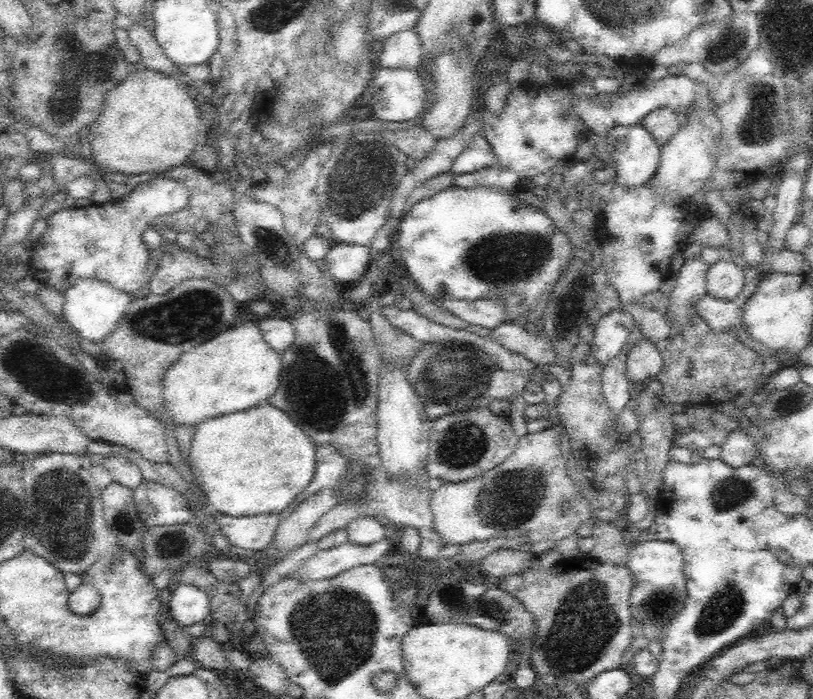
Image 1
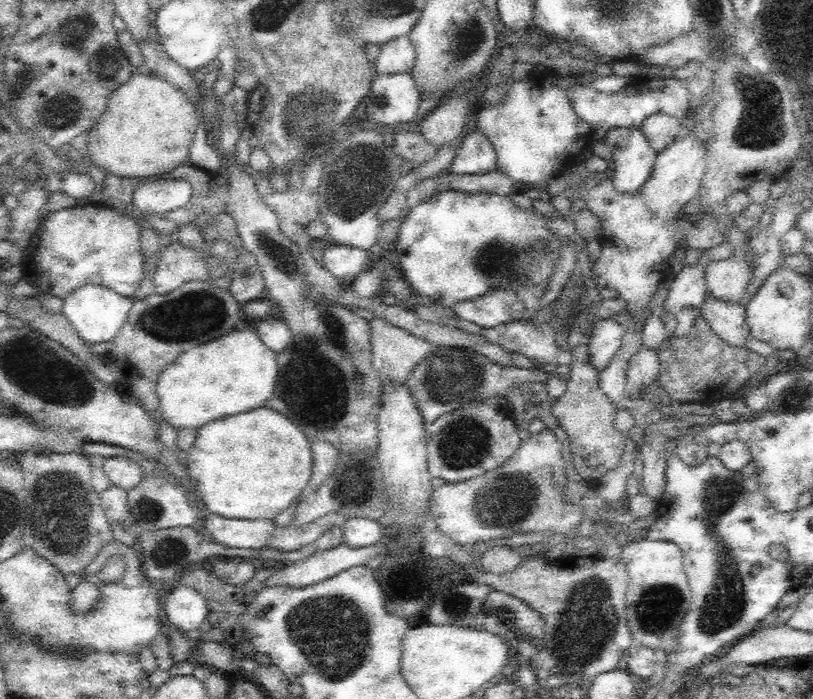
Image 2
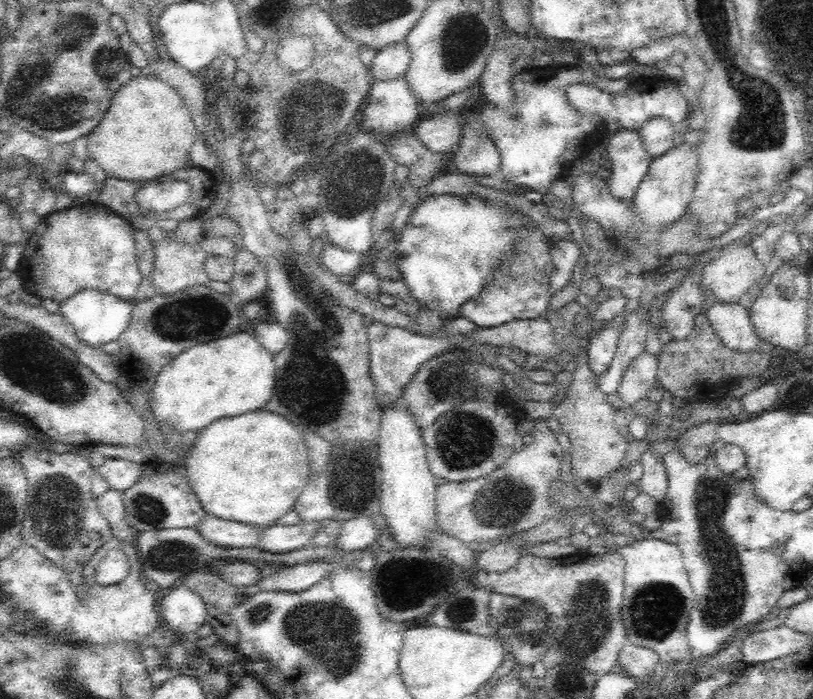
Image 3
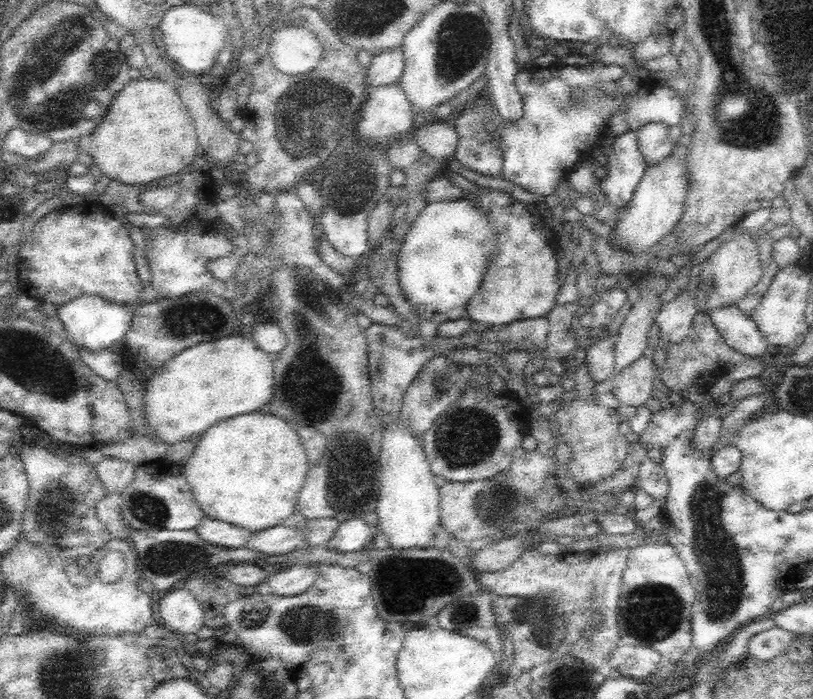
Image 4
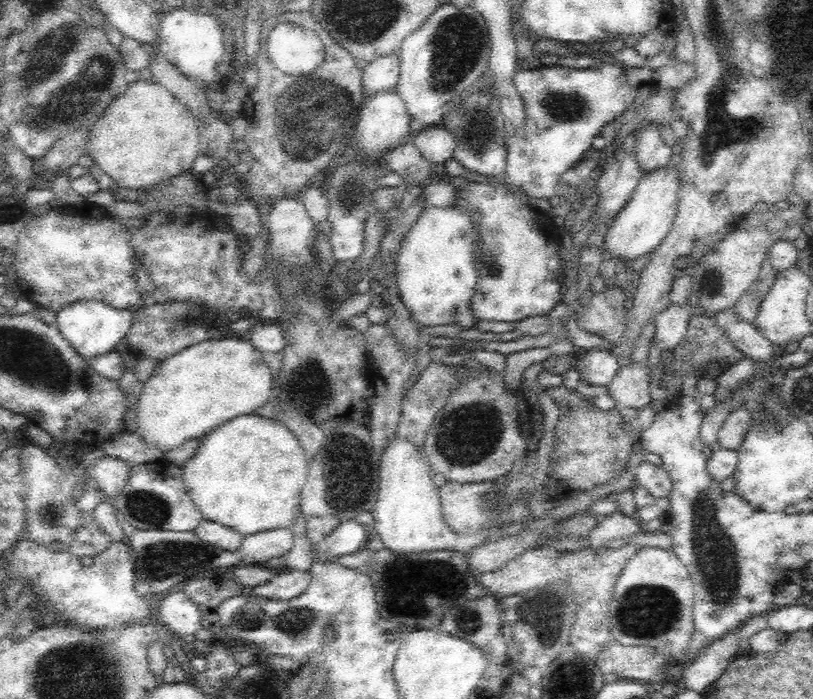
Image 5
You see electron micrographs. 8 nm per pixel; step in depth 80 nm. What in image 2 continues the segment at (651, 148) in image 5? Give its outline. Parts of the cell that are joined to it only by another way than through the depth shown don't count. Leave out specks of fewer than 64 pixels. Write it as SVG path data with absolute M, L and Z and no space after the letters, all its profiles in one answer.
M657 112L643 120L639 128L642 129L642 133L648 139L650 146L660 152L679 136L686 135L688 127L684 120L684 118Z

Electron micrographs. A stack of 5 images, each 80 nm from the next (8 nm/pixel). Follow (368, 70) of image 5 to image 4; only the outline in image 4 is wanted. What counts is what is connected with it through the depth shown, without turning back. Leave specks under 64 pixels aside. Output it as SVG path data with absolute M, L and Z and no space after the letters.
M401 47L374 55L367 70L367 85L388 86L400 82L404 72L404 55Z

